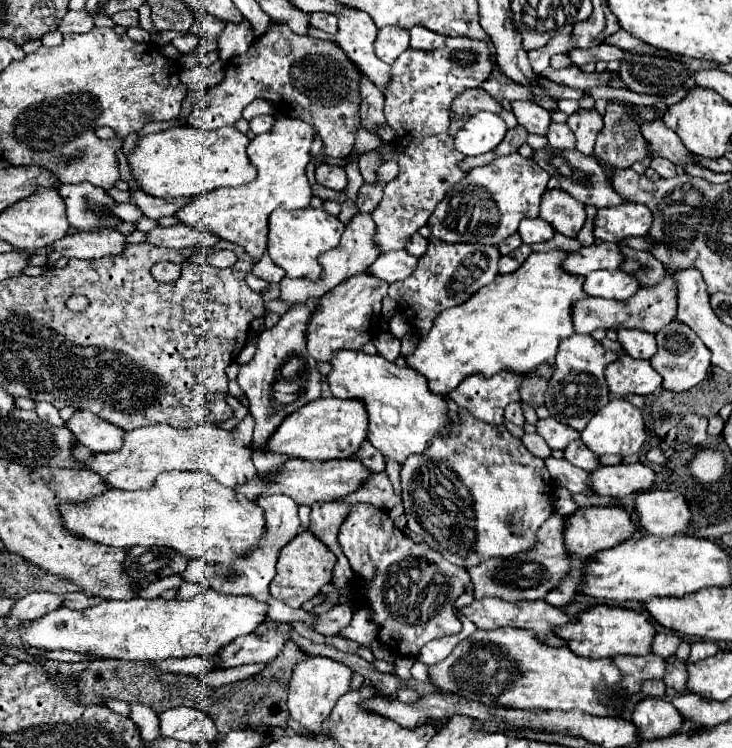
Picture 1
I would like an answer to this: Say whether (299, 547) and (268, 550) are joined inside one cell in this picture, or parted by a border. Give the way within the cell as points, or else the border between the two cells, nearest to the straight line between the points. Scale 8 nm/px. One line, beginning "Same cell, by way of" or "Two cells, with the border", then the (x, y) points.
Two cells, with the border (302, 529), (290, 544), (280, 550), (276, 564), (277, 572), (269, 585), (270, 594), (275, 599), (295, 609), (302, 607)

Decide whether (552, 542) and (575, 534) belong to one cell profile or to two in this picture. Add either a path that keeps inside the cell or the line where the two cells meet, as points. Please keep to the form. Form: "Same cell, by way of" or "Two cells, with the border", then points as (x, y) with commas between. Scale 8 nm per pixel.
Two cells, with the border (543, 600), (546, 594), (550, 593), (550, 590), (561, 585), (561, 581), (569, 575), (570, 559), (566, 548), (564, 548), (563, 541), (565, 517)

